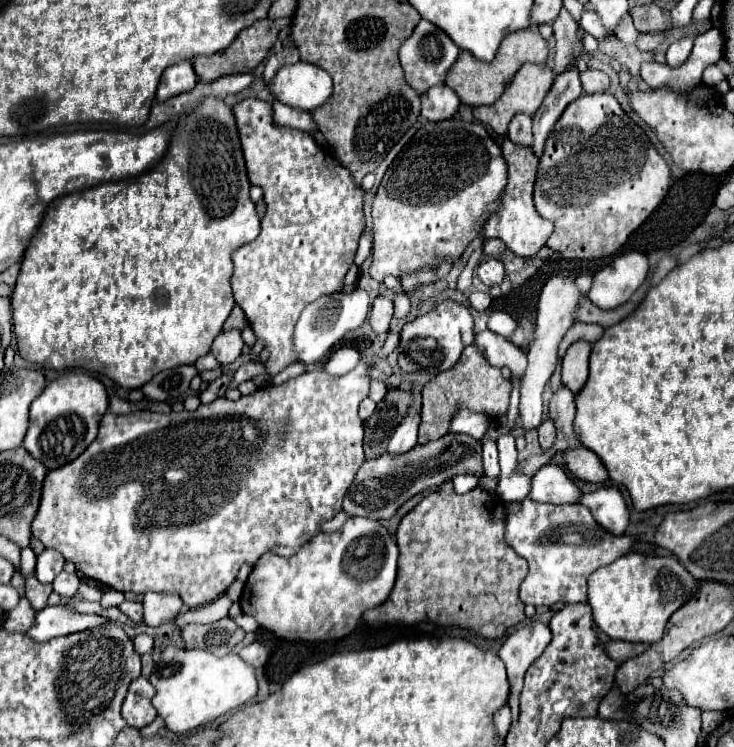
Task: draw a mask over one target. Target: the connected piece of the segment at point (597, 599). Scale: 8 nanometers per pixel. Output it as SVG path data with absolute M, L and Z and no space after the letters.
M625 554L613 564L607 564L599 568L589 578L589 604L593 608L593 620L599 630L603 630L613 640L625 640L625 642L645 642L653 644L663 638L663 630L671 614L681 608L687 600L693 598L697 592L699 580L695 580L685 566L677 558L661 558L661 556L643 556L643 554Z

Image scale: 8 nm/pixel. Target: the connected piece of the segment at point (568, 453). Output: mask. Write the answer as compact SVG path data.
M585 446L565 450L563 458L565 458L567 470L579 480L585 480L585 482L607 482L609 480L607 468L601 462L601 458Z

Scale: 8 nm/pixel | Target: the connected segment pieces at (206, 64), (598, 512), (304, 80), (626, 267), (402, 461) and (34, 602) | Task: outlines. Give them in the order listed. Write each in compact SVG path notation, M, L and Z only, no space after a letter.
M263 18L263 20L257 20L253 26L241 30L241 34L237 34L237 38L231 42L231 46L225 48L223 52L217 52L213 56L197 56L197 58L193 58L193 68L195 68L197 76L203 82L213 82L219 76L229 74L229 72L251 72L267 56L267 52L271 50L271 46L277 40L277 34L285 26L289 26L289 18L277 18L277 20Z
M609 486L609 488L595 490L591 494L585 494L581 498L581 504L589 506L595 520L601 526L605 526L605 530L609 530L613 534L625 532L625 528L629 524L629 508L623 500L623 494L617 488Z
M297 62L281 66L267 84L267 90L279 102L311 112L329 100L333 82L323 68L309 62Z
M637 250L625 252L593 276L593 286L587 296L595 306L603 310L617 308L625 304L631 294L643 284L647 272L649 260L645 254Z
M445 434L435 442L427 442L425 446L417 444L413 450L405 454L381 454L377 458L365 460L359 468L355 480L351 482L343 510L351 516L365 516L371 520L389 520L397 508L407 502L411 496L441 486L445 480L455 478L457 474L471 472L483 476L481 466L481 446L475 438L465 434Z
M29 576L25 590L27 590L25 596L29 598L31 606L35 610L43 610L47 606L47 598L49 598L49 594L51 594L53 588L51 588L51 584L41 584L35 576Z

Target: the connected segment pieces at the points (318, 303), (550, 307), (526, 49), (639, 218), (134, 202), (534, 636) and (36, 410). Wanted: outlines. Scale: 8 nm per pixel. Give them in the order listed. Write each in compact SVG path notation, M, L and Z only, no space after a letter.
M357 288L351 294L337 292L337 294L321 296L313 304L309 304L301 312L301 318L297 320L295 330L293 330L293 350L299 356L299 360L305 362L307 366L321 362L331 352L333 344L343 340L349 330L355 330L365 322L367 314L371 310L371 302L373 302L373 298L365 290Z
M555 276L551 278L543 290L541 290L541 298L539 298L539 306L537 306L537 322L535 322L535 336L529 344L527 350L527 370L521 378L521 400L519 400L519 418L523 422L525 432L535 430L541 420L543 420L543 388L549 382L551 374L555 372L555 366L559 362L557 358L557 346L565 334L565 330L569 330L569 326L575 324L575 310L577 310L577 302L583 298L583 294L577 290L573 278L563 278L563 276Z
M535 28L517 30L517 32L507 34L503 38L503 42L501 42L501 46L499 46L493 62L481 62L481 60L477 60L469 52L459 52L459 58L455 60L453 68L445 76L445 84L455 90L455 94L461 98L461 104L467 104L467 106L493 104L503 94L503 90L507 88L507 84L511 82L511 78L515 76L515 72L525 62L543 64L547 60L547 54L549 54L547 42L541 38L541 34Z
M609 92L585 94L565 108L545 142L543 156L539 158L533 202L541 218L555 224L555 230L545 246L559 252L565 260L593 260L611 256L661 204L669 184L671 170L667 162L657 154L645 132L621 110L615 96Z
M207 96L199 100L191 112L181 116L175 122L175 128L171 130L171 140L167 146L167 152L163 158L143 174L119 182L103 182L99 186L93 186L89 190L73 192L61 198L55 198L47 210L45 216L31 238L23 262L21 272L17 278L17 284L11 294L11 306L13 306L13 332L17 338L17 350L21 358L39 364L43 368L53 370L67 370L67 368L81 368L87 372L97 372L103 376L109 376L123 388L141 388L145 382L149 382L155 374L167 368L175 368L181 364L195 364L199 356L205 356L211 348L213 338L221 332L227 316L231 314L235 300L231 292L231 276L233 276L233 262L231 254L237 250L237 246L243 246L257 238L259 234L259 216L255 210L255 204L249 198L249 178L245 170L245 160L241 152L237 122L233 116L231 106L225 104L223 98Z
M533 620L531 624L513 632L499 650L499 656L507 666L509 684L511 684L509 708L513 712L513 722L519 716L519 694L523 688L523 676L527 668L543 654L549 642L551 642L549 626Z
M67 372L49 382L43 394L31 404L31 422L23 446L49 470L75 460L83 454L89 442L95 440L97 426L107 412L107 406L107 390L97 378L83 372Z

